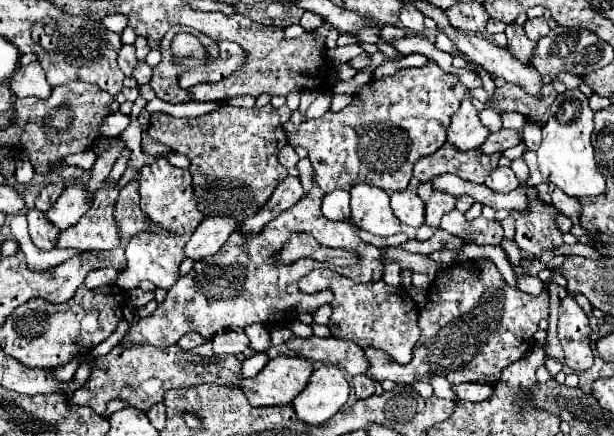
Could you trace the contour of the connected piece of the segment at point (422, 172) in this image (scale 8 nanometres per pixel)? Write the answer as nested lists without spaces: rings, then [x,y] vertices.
[[[450,143],[442,145],[436,153],[422,157],[414,165],[418,181],[430,181],[438,175],[452,173],[470,183],[484,183],[484,179],[498,167],[500,155],[482,155],[482,151],[458,151]]]

